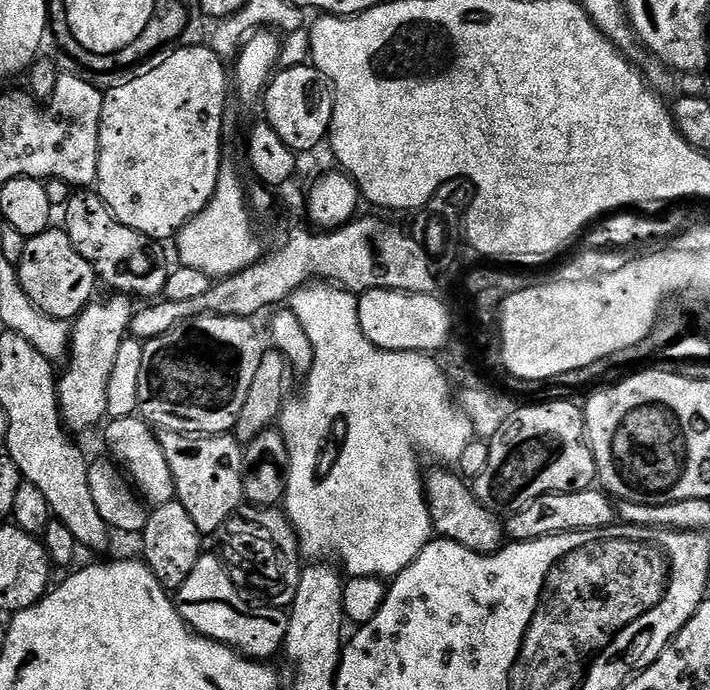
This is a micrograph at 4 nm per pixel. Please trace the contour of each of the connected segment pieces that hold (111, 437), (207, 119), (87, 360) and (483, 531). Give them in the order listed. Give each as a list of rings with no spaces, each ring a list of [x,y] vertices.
[[[139,415],[118,416],[109,419],[107,424],[108,429],[104,432],[104,444],[108,447],[109,452],[107,455],[113,461],[118,462],[119,467],[126,473],[137,493],[152,506],[175,500],[174,478],[170,474],[166,454],[162,454],[160,437],[154,431],[153,425]]]
[[[211,47],[204,48],[180,48],[177,52],[169,51],[161,59],[158,66],[141,71],[141,76],[136,76],[133,80],[125,79],[122,84],[112,87],[104,92],[102,102],[102,122],[100,123],[100,157],[98,158],[98,174],[96,175],[95,191],[106,202],[106,206],[122,222],[122,226],[130,226],[130,230],[138,230],[138,234],[146,234],[151,240],[168,242],[175,237],[180,229],[185,228],[195,216],[210,202],[210,198],[216,192],[218,186],[218,174],[222,157],[220,157],[220,143],[226,140],[224,134],[224,110],[229,107],[228,90],[230,94],[230,74],[224,70],[225,61],[220,59],[218,54],[214,54]]]
[[[119,294],[111,298],[113,300],[104,300],[101,304],[89,304],[71,325],[72,339],[66,357],[68,369],[59,377],[58,391],[60,416],[64,419],[64,427],[73,433],[84,432],[94,427],[100,419],[105,419],[108,410],[106,386],[110,382],[110,370],[114,368],[114,358],[118,358],[118,346],[122,346],[130,332],[134,315],[133,301]]]
[[[452,470],[444,471],[448,472],[432,472],[429,476],[427,473],[423,477],[424,496],[428,499],[433,533],[439,539],[458,542],[458,546],[466,546],[466,550],[474,550],[478,554],[489,556],[492,552],[499,552],[506,543],[505,521],[482,506],[464,476]]]

